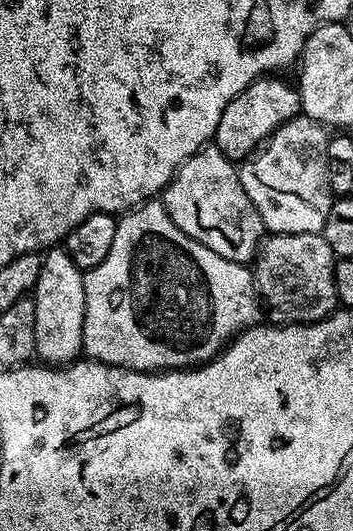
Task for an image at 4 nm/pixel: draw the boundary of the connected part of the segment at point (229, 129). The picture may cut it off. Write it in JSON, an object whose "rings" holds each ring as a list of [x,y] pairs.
{"rings":[[[266,76],[256,78],[227,108],[223,108],[223,116],[219,116],[219,128],[215,145],[227,157],[234,160],[245,160],[250,157],[264,143],[265,139],[272,136],[285,122],[301,114],[301,101],[296,85],[280,82],[280,77]]]}

